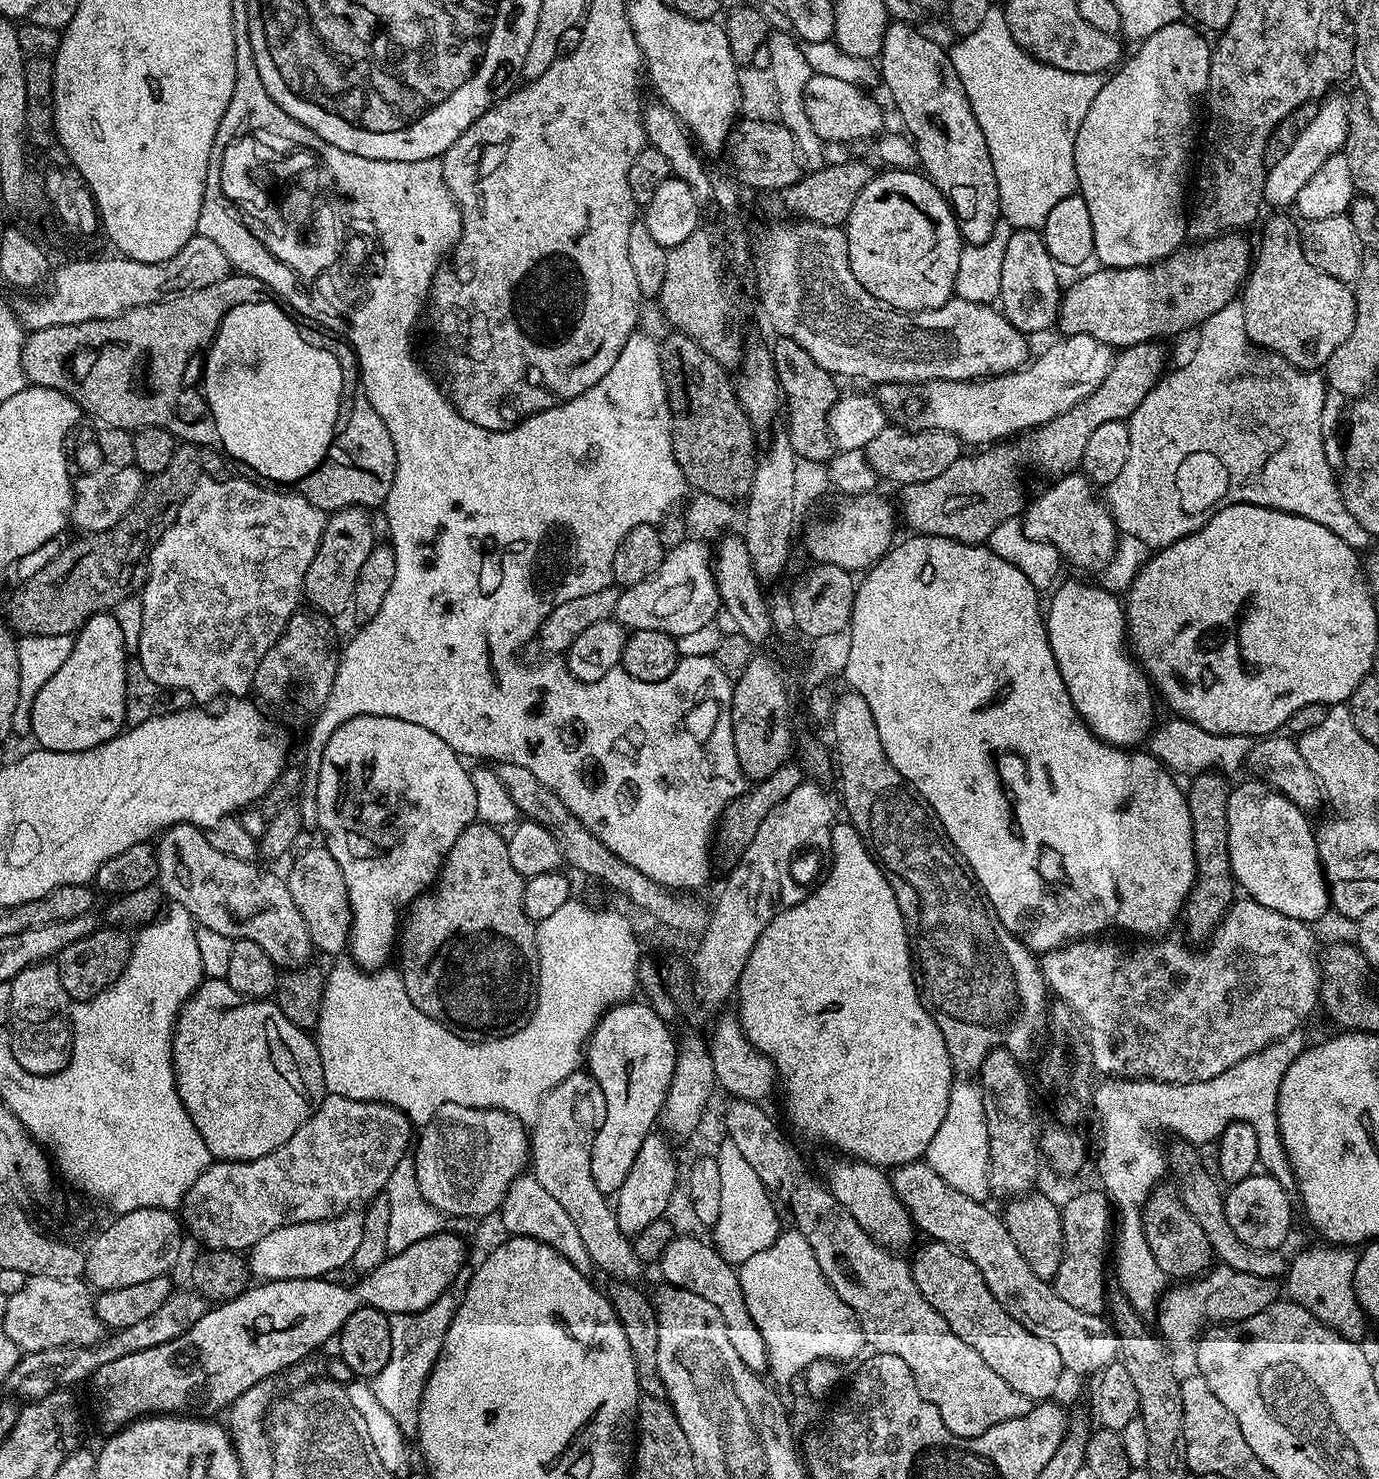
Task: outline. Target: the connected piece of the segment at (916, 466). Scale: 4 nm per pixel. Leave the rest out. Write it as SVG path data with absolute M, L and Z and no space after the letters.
M884 427L877 436L870 438L870 442L862 449L881 481L893 480L896 486L930 482L930 478L938 478L938 474L944 473L953 462L958 462L962 454L960 437L949 432L937 428L903 432L900 428L892 427Z

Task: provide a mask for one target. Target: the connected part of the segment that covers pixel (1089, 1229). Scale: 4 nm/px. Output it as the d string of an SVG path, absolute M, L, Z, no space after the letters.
M1080 1192L1063 1201L1064 1253L1054 1277L1056 1293L1077 1310L1101 1315L1106 1308L1104 1255L1109 1255L1108 1231L1112 1228L1112 1204L1104 1192Z

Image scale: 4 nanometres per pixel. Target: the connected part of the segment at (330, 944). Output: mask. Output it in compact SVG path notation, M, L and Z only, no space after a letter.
M327 847L308 848L292 864L292 869L286 872L290 898L294 898L294 906L298 906L298 914L306 918L306 930L310 930L313 949L329 952L336 956L340 951L348 948L348 940L352 936L352 911L350 910L350 898L348 897L348 887L346 878L342 870L338 870L338 862L328 852Z

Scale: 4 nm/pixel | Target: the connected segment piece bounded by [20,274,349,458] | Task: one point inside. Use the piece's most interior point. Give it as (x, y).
(146, 368)

